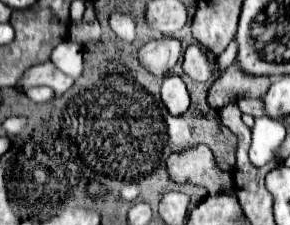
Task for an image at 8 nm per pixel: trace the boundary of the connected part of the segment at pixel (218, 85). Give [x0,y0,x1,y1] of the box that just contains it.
[207,65,271,109]

